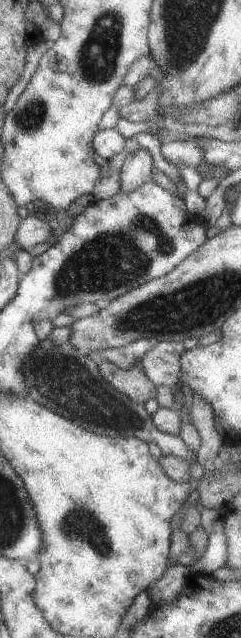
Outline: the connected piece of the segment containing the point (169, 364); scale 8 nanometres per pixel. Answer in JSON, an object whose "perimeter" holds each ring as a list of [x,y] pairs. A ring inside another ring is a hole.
{"perimeter":[[[158,343],[142,355],[140,363],[150,383],[174,387],[180,381],[180,357],[186,353],[182,343]]]}

